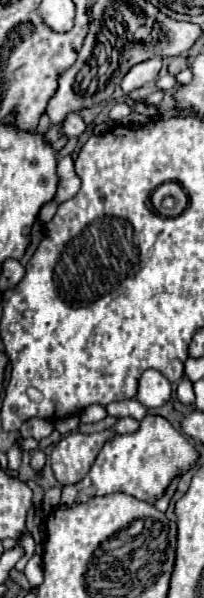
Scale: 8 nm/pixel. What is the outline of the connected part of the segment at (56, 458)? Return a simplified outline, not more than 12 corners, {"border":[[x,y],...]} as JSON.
{"border":[[121,418],[109,430],[61,438],[51,468],[61,486],[79,482],[103,442],[137,430]]}

